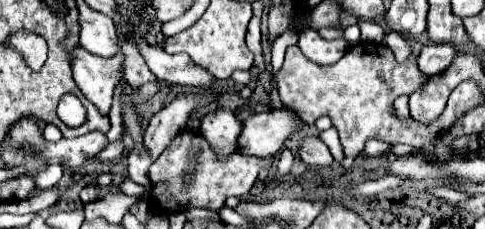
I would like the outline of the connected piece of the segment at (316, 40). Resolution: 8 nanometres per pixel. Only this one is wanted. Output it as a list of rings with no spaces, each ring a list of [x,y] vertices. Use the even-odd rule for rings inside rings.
[[[314,29],[300,31],[298,47],[302,53],[316,65],[334,65],[348,49],[348,43],[344,39],[326,41],[322,39]]]

